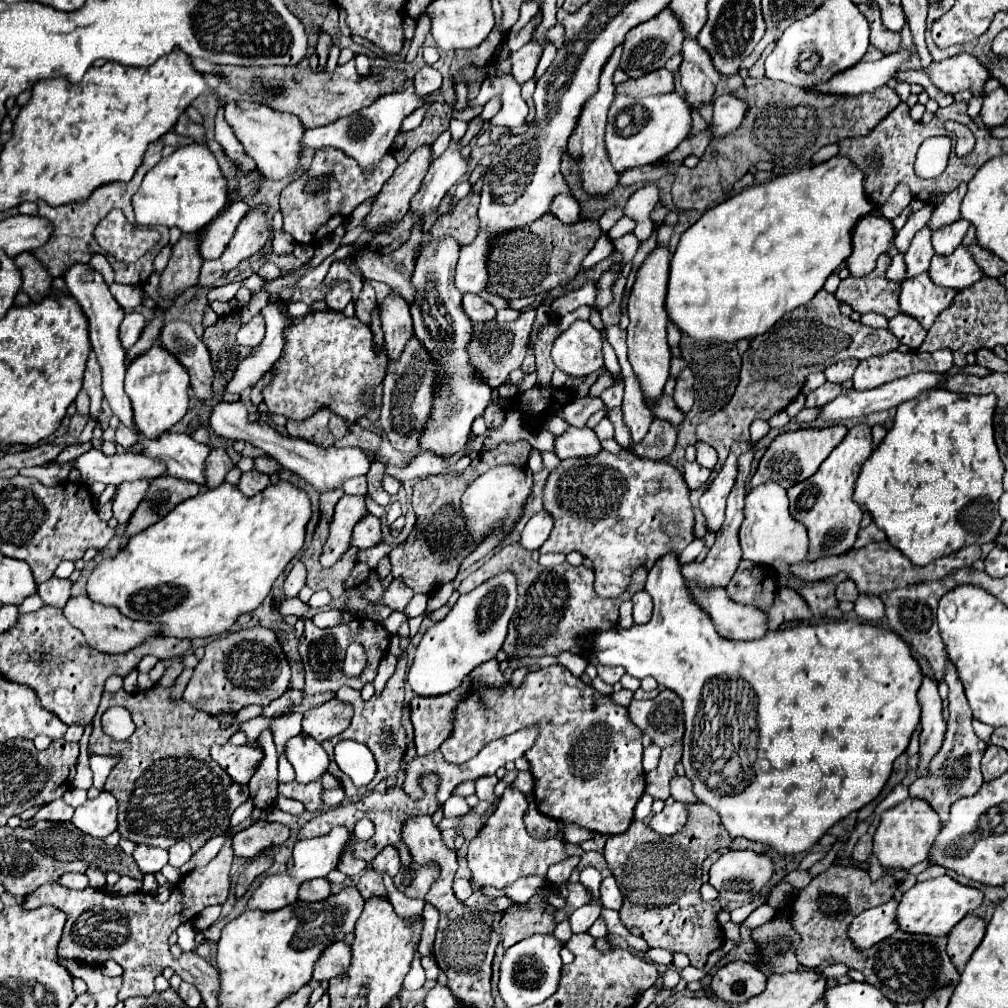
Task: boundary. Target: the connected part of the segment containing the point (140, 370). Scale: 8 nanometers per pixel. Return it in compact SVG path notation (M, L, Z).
M154 342L150 352L136 356L126 368L126 394L132 400L134 408L134 422L136 428L146 438L156 438L162 432L170 430L178 420L184 418L188 410L188 390L190 390L190 376L182 364L178 364L176 356L166 352L162 344Z

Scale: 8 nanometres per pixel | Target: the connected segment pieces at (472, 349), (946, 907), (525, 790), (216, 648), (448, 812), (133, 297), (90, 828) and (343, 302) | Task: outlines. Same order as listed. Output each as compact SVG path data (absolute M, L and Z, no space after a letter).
M520 314L518 320L500 324L498 320L488 320L486 324L472 322L472 338L468 344L468 356L470 366L482 374L482 378L490 384L490 388L498 388L508 380L508 374L522 366L522 360L528 350L528 334L532 328L534 318L528 318L528 314Z
M948 874L928 880L928 882L916 882L908 892L904 892L900 906L898 906L898 926L904 932L914 934L930 934L930 936L944 936L950 934L950 930L972 910L976 910L984 902L984 892L972 886L964 886L950 878Z
M518 772L514 780L514 788L518 788L526 798L534 798L534 778L530 772Z
M250 628L232 632L206 646L206 656L194 668L194 674L184 690L184 700L210 716L220 712L238 712L246 704L268 706L272 700L284 694L290 684L290 666L276 640L276 634L268 628Z
M450 796L450 800L446 800L446 804L442 808L444 808L446 818L456 818L456 816L462 816L470 810L466 800L460 798L460 796Z
M114 282L109 286L109 289L115 300L120 304L123 309L135 308L142 303L142 287L139 285L134 287L131 285L123 285Z
M100 792L96 798L86 800L82 806L76 808L72 822L76 828L80 828L84 834L106 838L116 830L116 816L118 806L110 792Z
M340 282L340 284L332 286L330 292L326 294L328 306L332 310L336 310L336 312L342 312L348 306L350 300L352 300L352 292L350 292L350 284L348 282Z

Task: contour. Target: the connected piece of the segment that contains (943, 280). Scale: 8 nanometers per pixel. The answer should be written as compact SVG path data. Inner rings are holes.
M958 246L956 252L948 256L934 256L928 268L934 284L954 290L964 290L984 278L982 268L976 264L974 256L966 246Z

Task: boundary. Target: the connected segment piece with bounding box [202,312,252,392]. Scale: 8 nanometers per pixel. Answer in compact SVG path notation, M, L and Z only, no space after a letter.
M236 312L226 314L230 318L220 318L218 324L208 326L204 330L204 344L208 346L208 352L212 356L212 368L214 368L214 392L226 392L226 384L230 382L230 376L234 376L234 368L246 358L252 348L240 346L236 342L236 332L240 328Z

